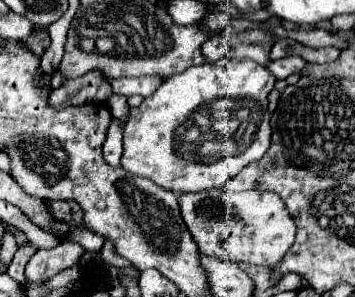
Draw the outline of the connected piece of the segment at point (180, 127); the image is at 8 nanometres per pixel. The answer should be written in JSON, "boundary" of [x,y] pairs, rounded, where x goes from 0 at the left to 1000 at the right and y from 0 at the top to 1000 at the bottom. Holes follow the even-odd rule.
{"boundary":[[[628,192],[611,212],[549,219],[504,253],[459,266],[437,313],[408,327],[392,360],[363,367],[346,441],[341,562],[386,596],[425,603],[437,623],[487,650],[577,643],[634,623],[690,556],[730,542],[763,488],[752,320],[763,313],[769,279],[775,259],[752,226],[735,226],[718,205],[656,205],[651,192]],[[623,327],[685,327],[690,380],[668,455],[628,475],[611,468],[606,441],[572,428],[572,394],[594,387],[589,360]],[[668,468],[685,481],[668,488]]]}

